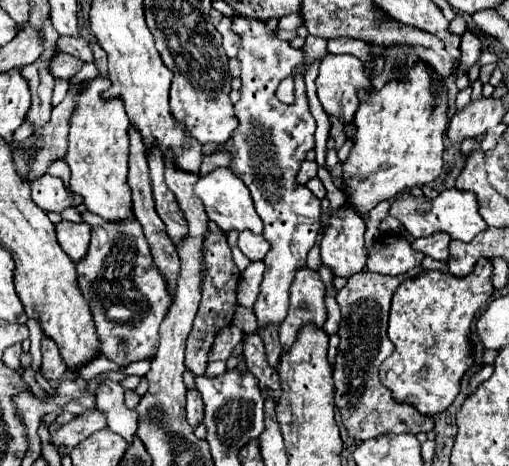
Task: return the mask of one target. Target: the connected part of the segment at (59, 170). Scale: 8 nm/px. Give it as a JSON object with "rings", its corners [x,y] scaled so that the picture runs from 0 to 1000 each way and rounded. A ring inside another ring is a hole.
{"rings":[[[106,345],[102,350],[102,363],[94,363],[94,371],[118,380],[126,388],[126,397],[138,406],[138,393],[134,393],[138,388],[138,358],[134,358],[130,345]]]}

